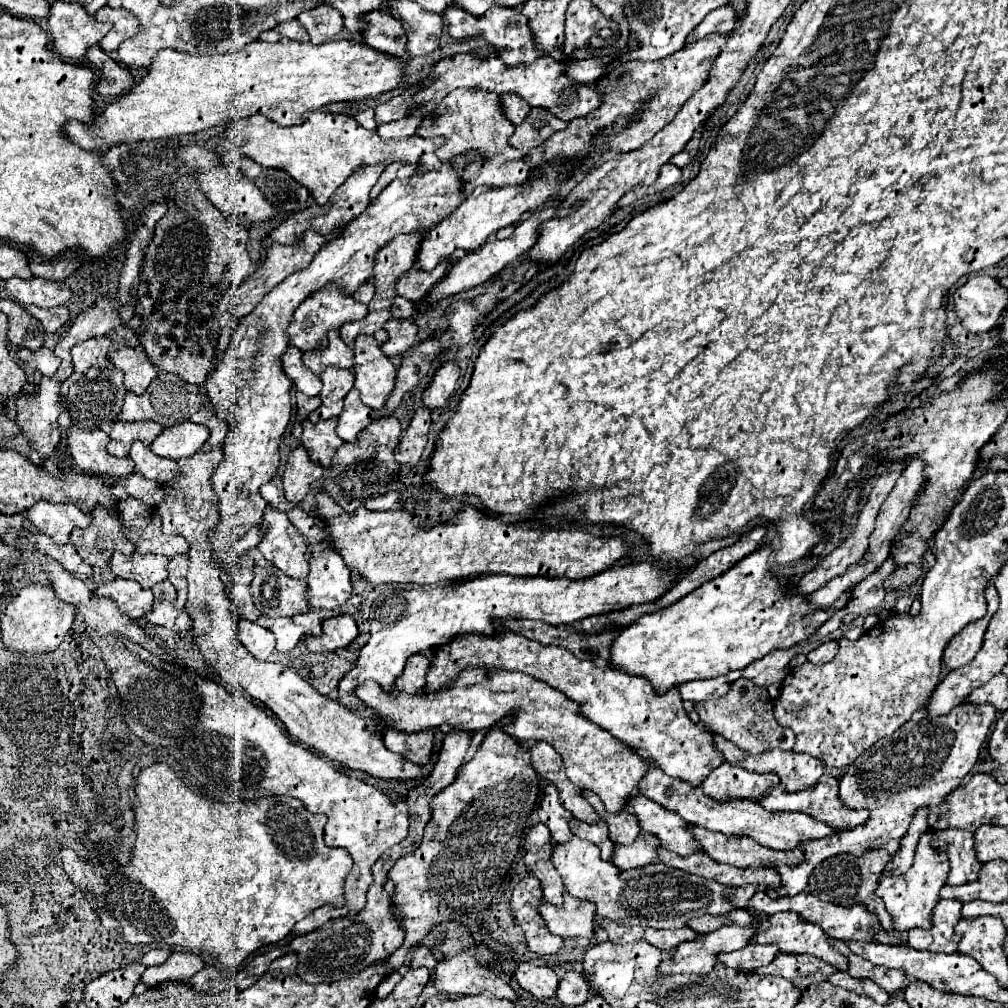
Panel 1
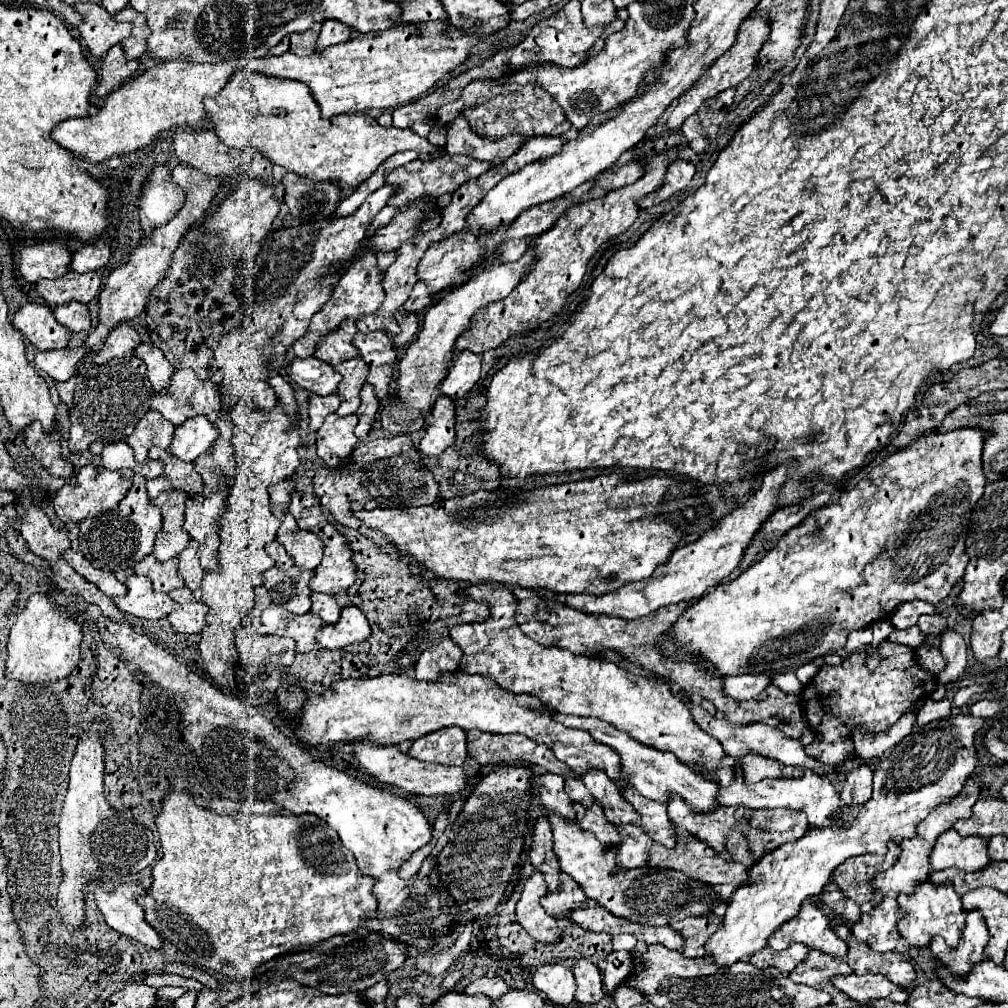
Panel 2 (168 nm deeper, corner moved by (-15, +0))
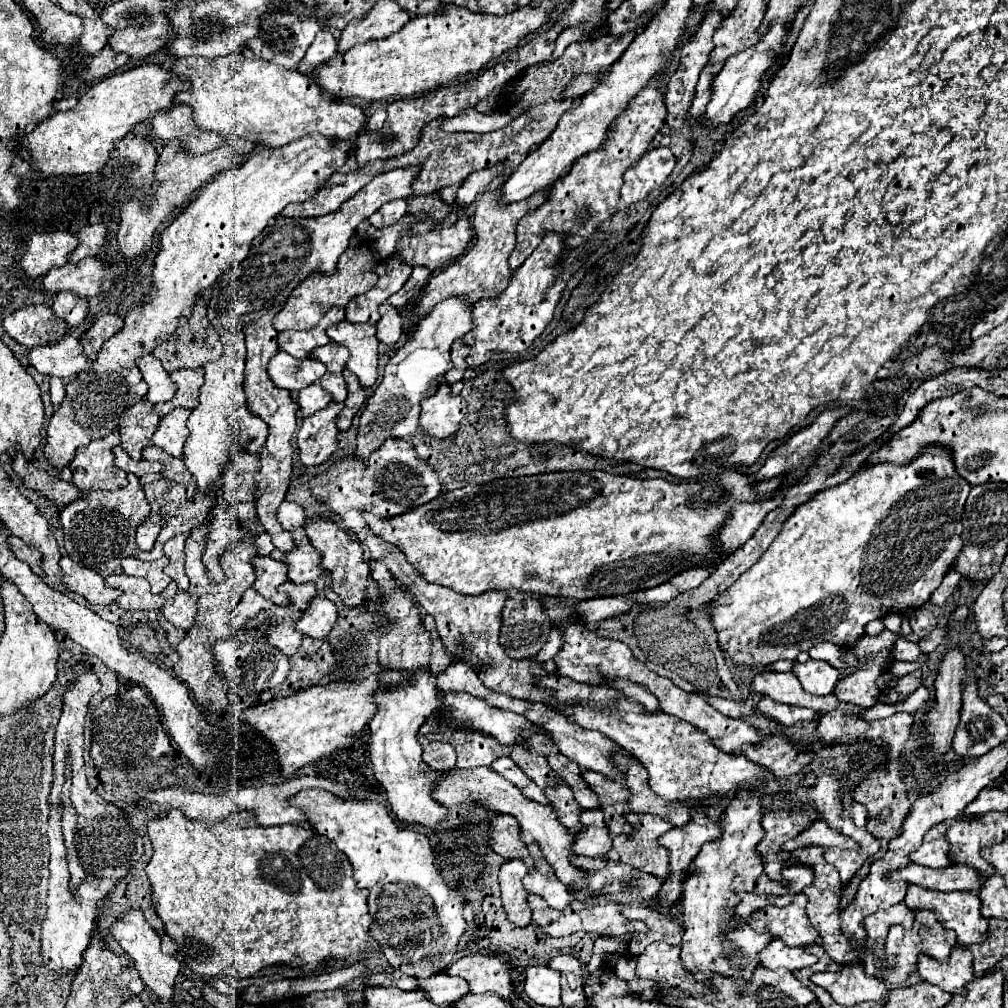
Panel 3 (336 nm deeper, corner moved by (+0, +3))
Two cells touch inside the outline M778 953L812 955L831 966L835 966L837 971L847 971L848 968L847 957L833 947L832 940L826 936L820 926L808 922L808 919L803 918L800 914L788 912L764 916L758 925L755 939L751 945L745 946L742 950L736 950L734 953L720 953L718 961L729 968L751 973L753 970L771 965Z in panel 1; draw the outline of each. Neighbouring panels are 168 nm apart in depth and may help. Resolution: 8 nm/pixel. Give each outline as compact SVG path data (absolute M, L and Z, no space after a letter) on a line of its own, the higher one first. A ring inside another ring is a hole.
M779 912L773 916L764 916L758 925L754 941L760 945L777 944L779 953L815 956L815 958L835 966L837 971L847 971L848 968L847 957L833 947L832 940L826 936L824 930L797 913Z
M752 941L751 945L745 946L742 950L736 950L734 953L720 953L718 961L729 968L751 973L753 970L771 965L778 953L777 944L760 945Z

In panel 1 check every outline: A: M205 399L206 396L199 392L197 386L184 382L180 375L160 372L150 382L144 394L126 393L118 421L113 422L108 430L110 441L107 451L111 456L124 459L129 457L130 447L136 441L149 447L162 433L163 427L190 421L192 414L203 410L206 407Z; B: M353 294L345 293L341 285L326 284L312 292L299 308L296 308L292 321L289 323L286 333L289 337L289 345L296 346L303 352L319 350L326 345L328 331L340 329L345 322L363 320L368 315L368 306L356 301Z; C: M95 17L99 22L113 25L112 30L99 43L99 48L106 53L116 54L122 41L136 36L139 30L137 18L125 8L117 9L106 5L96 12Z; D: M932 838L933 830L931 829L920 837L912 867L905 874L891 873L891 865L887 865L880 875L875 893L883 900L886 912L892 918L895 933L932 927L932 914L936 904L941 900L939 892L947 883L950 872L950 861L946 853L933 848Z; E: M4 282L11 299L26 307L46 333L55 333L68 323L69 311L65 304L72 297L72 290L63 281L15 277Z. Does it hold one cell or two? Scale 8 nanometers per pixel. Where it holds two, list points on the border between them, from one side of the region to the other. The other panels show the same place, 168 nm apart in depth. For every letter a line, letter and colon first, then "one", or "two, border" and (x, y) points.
A: two, border (118, 421), (153, 420), (162, 427)
B: one
C: one
D: one
E: two, border (64, 305), (48, 308), (33, 304), (25, 306)

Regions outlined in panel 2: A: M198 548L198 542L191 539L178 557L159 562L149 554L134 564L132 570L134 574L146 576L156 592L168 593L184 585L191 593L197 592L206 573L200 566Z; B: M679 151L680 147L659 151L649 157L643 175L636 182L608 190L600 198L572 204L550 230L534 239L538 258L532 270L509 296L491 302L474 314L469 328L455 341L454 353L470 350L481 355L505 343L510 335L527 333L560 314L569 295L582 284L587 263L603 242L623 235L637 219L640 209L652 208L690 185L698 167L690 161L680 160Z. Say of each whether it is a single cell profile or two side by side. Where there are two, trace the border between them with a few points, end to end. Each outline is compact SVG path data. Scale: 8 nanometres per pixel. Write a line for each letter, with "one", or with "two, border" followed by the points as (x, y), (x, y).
A: two, border (178, 557), (177, 569), (184, 584)
B: two, border (677, 158), (667, 167), (662, 179), (662, 186), (643, 197), (637, 203), (639, 209)

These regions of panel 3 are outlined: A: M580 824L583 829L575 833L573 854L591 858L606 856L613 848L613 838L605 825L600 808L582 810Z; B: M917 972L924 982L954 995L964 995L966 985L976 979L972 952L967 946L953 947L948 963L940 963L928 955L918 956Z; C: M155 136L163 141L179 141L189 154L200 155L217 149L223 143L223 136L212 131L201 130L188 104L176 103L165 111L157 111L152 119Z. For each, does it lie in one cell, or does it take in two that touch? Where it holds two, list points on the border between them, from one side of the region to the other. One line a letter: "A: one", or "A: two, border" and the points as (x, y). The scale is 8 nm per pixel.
A: one
B: one
C: one

